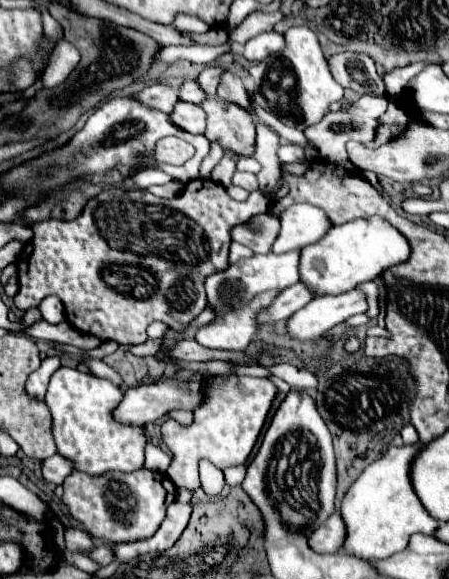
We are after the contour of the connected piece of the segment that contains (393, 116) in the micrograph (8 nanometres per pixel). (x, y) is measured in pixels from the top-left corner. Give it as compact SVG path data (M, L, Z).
M390 105L390 109L378 119L378 123L382 125L406 125L410 121L408 113L404 109L398 109L396 105Z

